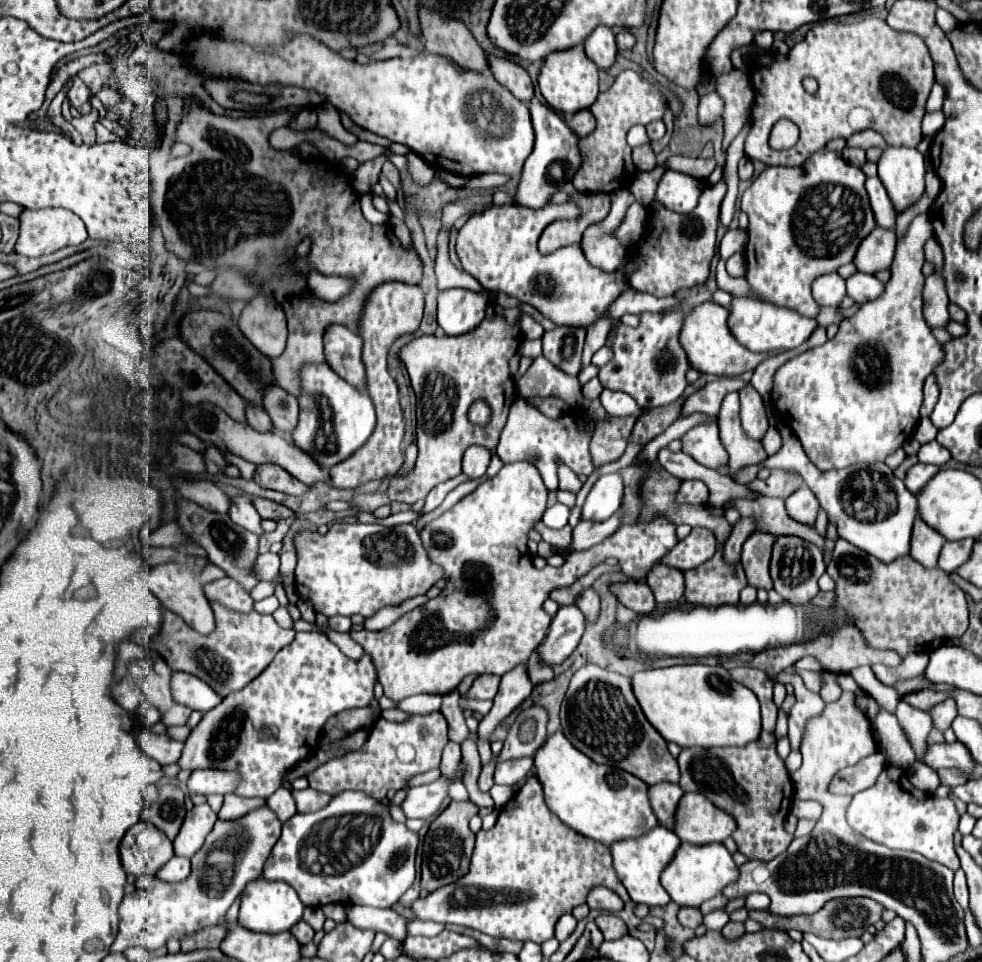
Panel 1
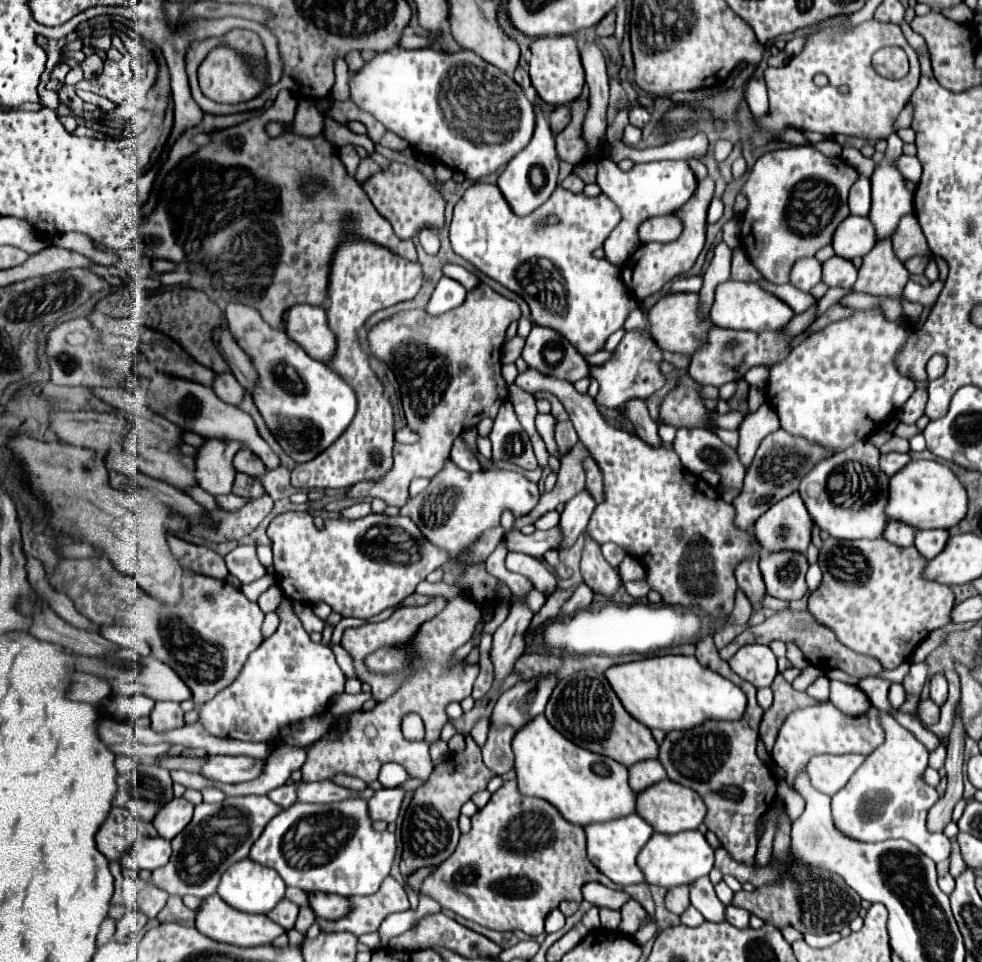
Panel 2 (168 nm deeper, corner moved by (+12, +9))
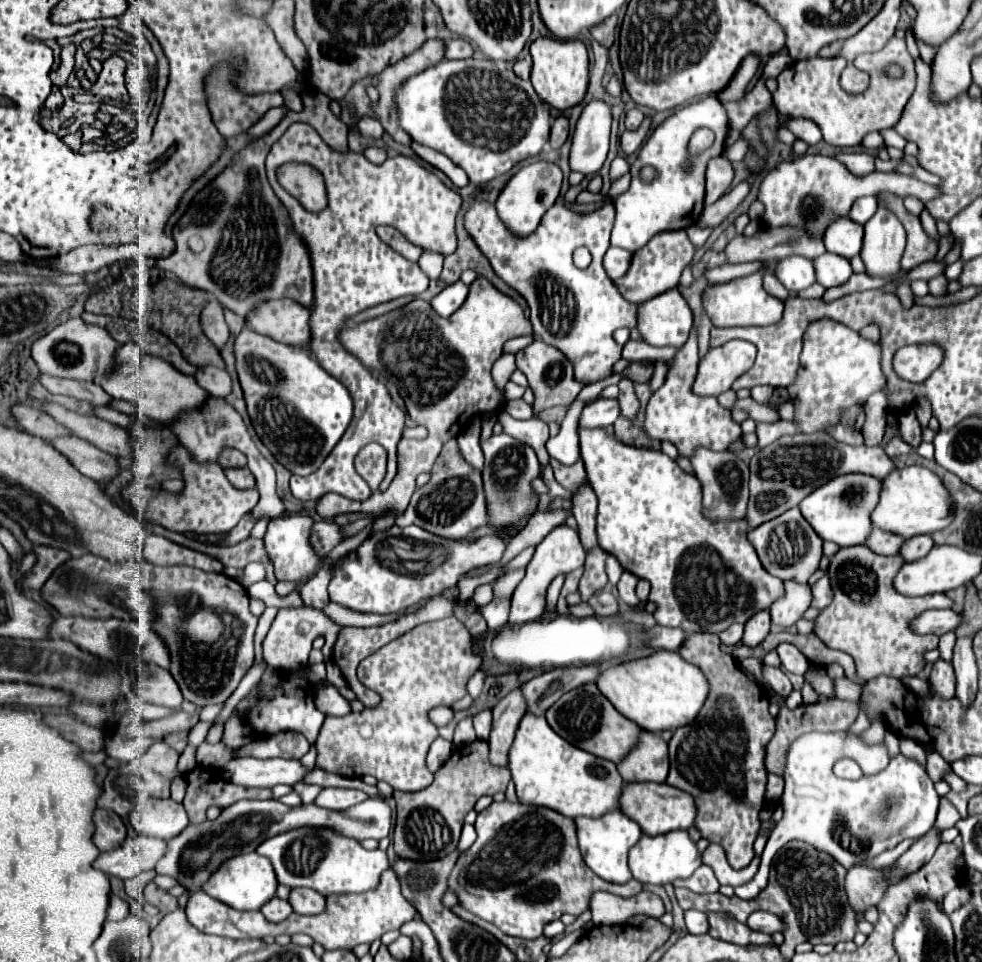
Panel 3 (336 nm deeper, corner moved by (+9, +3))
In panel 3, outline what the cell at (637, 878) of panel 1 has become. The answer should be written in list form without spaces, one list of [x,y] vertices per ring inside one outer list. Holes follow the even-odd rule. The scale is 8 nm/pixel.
[[[610,813],[610,817],[602,817],[602,821],[590,821],[590,817],[576,819],[578,843],[586,865],[604,881],[610,883],[628,883],[632,879],[628,867],[628,851],[642,839],[642,829],[624,813]]]

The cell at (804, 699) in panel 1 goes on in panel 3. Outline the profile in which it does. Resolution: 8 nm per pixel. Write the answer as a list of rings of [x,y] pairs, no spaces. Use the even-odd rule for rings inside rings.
[[[804,733],[800,735],[786,753],[784,765],[784,795],[782,809],[784,817],[772,829],[772,835],[761,854],[761,862],[754,879],[735,887],[734,894],[743,900],[756,898],[767,886],[770,861],[776,851],[790,839],[800,839],[810,843],[822,853],[834,857],[840,865],[850,869],[858,861],[876,857],[878,853],[892,849],[892,841],[918,839],[926,829],[934,827],[940,796],[934,789],[934,782],[926,769],[898,753],[890,763],[886,741],[866,743],[858,733]],[[850,757],[866,773],[858,781],[838,779],[832,773],[836,761]],[[888,765],[888,767],[886,767]],[[886,767],[886,769],[884,769]],[[880,771],[880,773],[878,773]],[[876,773],[876,775],[874,775]],[[838,829],[846,829],[858,841],[840,841],[836,837]]]

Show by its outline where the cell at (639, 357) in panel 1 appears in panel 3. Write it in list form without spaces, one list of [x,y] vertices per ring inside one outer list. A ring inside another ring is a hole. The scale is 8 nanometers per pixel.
[[[596,399],[588,403],[580,417],[580,427],[610,427],[618,419],[618,399]]]

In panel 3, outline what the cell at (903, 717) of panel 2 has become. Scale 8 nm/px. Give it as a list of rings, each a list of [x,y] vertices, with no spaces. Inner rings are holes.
[[[926,749],[926,771],[934,781],[940,781],[942,775],[948,771],[948,763],[940,757],[938,751],[934,749]]]

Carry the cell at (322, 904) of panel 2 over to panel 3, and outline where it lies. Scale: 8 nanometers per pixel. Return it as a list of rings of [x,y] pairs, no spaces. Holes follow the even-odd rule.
[[[292,889],[290,905],[300,915],[318,915],[326,911],[326,897],[322,897],[314,889]]]

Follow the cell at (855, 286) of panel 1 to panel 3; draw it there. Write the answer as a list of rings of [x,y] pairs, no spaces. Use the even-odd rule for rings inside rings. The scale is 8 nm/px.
[[[824,253],[822,257],[814,259],[814,267],[816,267],[816,277],[818,283],[826,289],[830,287],[840,287],[844,283],[848,283],[848,279],[852,277],[852,267],[850,261],[832,253]]]

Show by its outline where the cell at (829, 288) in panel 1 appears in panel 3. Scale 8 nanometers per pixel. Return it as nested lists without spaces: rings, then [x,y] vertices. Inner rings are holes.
[[[790,255],[782,261],[778,261],[774,275],[780,279],[780,283],[790,293],[798,293],[816,283],[814,263],[812,263],[812,259],[806,259],[802,255]]]

